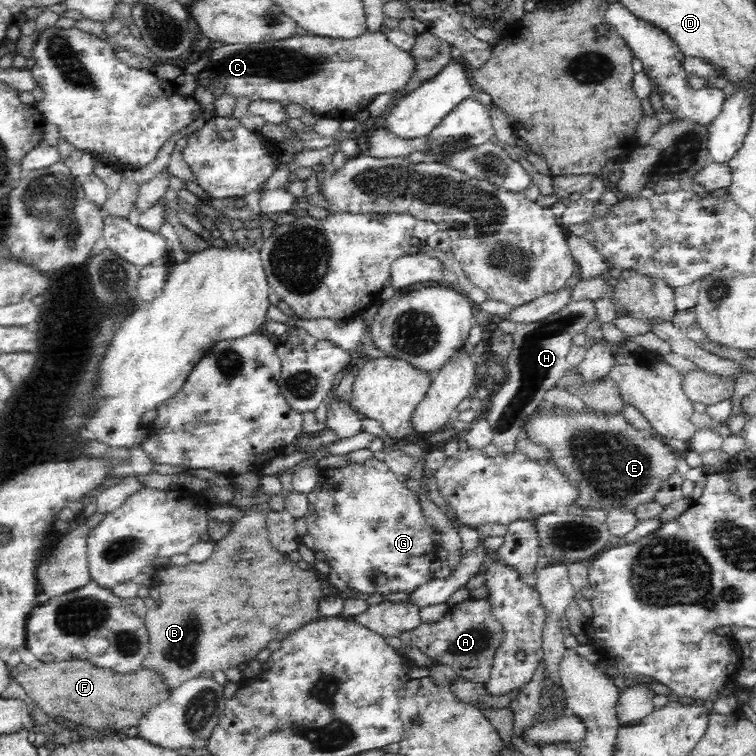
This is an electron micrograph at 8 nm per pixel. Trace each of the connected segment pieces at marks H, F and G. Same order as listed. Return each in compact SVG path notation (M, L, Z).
M580 300L569 303L544 320L523 325L515 332L512 350L502 361L507 379L496 393L490 395L486 405L487 419L492 426L492 443L498 453L518 451L516 439L524 422L544 404L546 391L556 386L569 367L567 354L573 345L573 337L582 334L597 318L594 302Z
M34 660L30 666L20 663L11 668L10 678L18 682L35 705L51 717L62 716L75 724L100 730L110 728L116 732L122 728L136 727L152 706L166 702L171 696L171 688L163 674L144 665L134 672L122 673L99 668L88 660Z
M374 456L368 457L361 463L348 463L340 465L339 467L326 467L319 472L318 488L313 488L307 494L309 500L309 507L304 515L304 520L307 522L307 533L312 536L314 540L314 550L321 552L324 556L324 561L330 565L330 568L334 570L338 577L346 582L348 587L363 592L366 594L378 593L380 595L387 595L390 592L405 592L410 594L413 590L416 590L421 584L428 582L433 578L430 571L430 564L436 562L439 559L436 555L438 544L434 540L434 528L428 523L424 513L422 513L422 505L420 505L420 499L416 495L416 491L412 491L408 487L408 483L398 480L398 475L392 472L392 469L388 467L385 460L378 460Z

